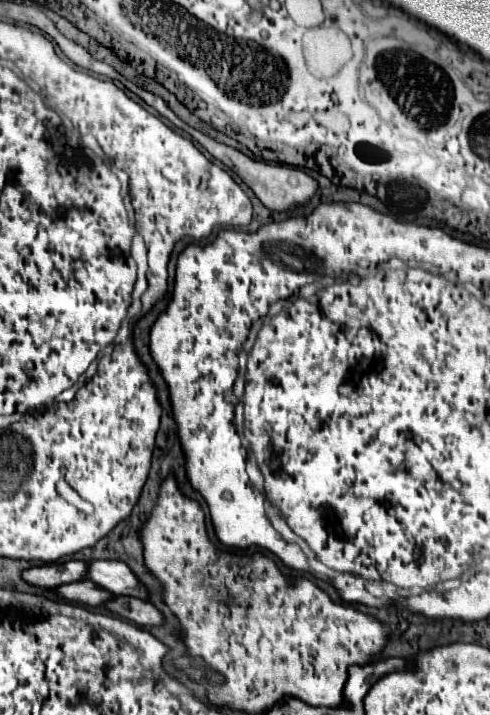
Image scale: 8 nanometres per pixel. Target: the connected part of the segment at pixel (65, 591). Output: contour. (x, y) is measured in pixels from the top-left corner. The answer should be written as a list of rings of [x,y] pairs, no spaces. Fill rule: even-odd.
[[[88,580],[70,582],[70,584],[64,584],[62,588],[58,586],[56,594],[62,596],[64,600],[80,602],[86,606],[100,606],[102,602],[106,602],[112,596],[108,590],[102,590],[100,586],[94,586],[94,582],[88,582]]]

